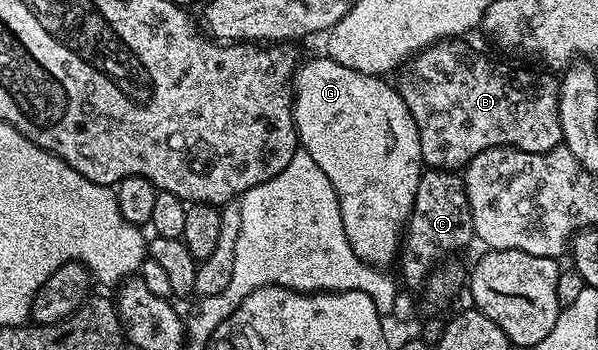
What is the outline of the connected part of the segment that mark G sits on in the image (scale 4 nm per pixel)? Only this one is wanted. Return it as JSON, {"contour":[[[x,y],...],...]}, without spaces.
{"contour":[[[327,56],[320,57],[313,58],[310,62],[302,61],[298,65],[297,73],[293,76],[293,123],[297,129],[297,141],[300,149],[308,152],[311,160],[315,160],[315,164],[319,164],[319,168],[323,168],[327,180],[331,180],[331,188],[335,188],[335,196],[339,200],[339,208],[343,216],[343,232],[347,232],[347,240],[351,244],[355,256],[359,256],[364,262],[372,266],[389,268],[392,262],[394,265],[398,261],[405,223],[409,221],[409,212],[415,204],[416,189],[419,188],[423,173],[419,128],[396,85],[388,86],[384,77],[355,72],[351,68],[343,68],[343,64],[339,64]]]}

